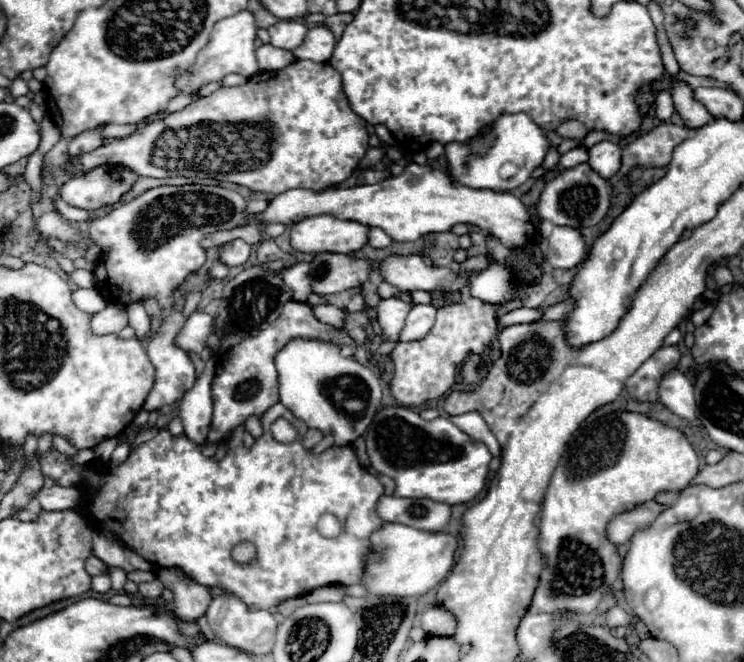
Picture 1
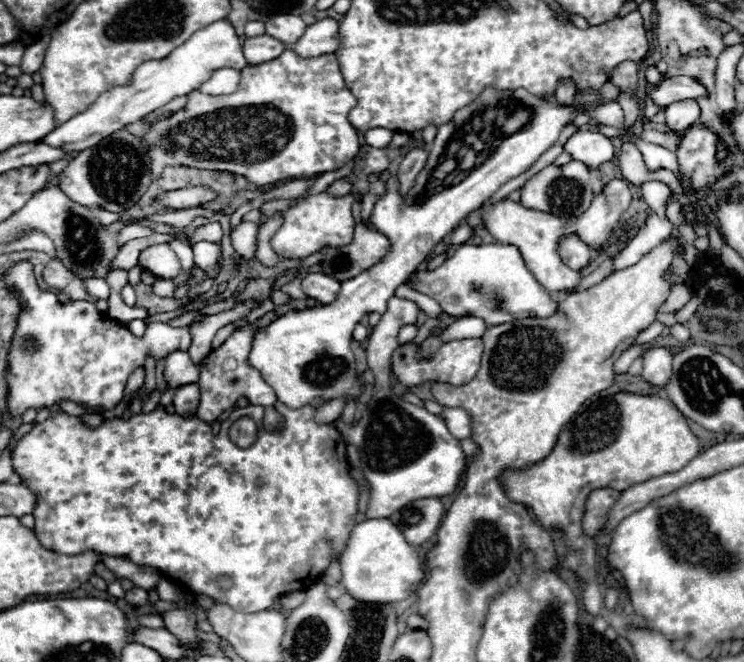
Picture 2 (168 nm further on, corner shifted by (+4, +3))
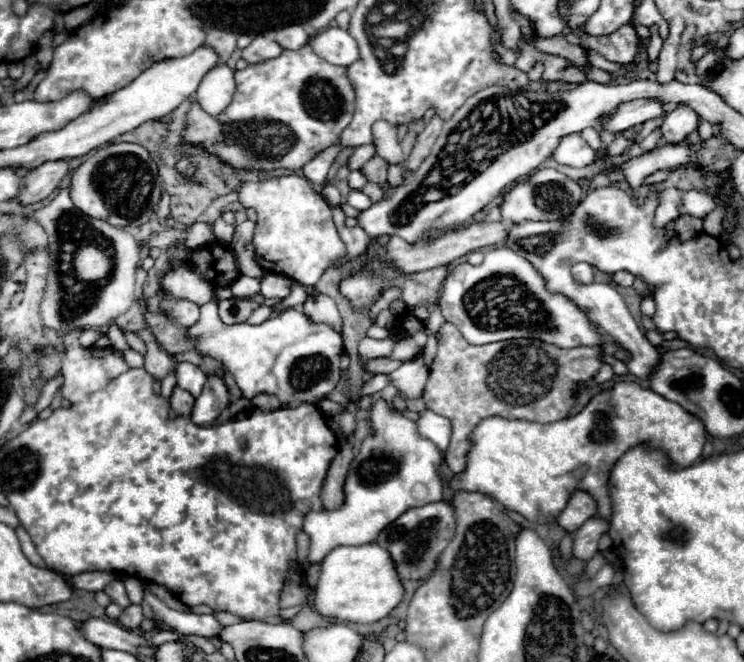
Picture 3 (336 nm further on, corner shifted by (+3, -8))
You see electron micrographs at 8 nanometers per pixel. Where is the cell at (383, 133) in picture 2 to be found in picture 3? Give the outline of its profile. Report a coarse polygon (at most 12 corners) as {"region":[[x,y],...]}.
{"region":[[374,144],[358,146],[350,156],[350,170],[358,170],[376,154]]}

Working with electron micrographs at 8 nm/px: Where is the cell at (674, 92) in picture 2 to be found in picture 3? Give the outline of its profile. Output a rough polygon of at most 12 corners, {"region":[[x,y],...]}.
{"region":[[654,98],[632,100],[604,120],[618,134],[666,110]]}

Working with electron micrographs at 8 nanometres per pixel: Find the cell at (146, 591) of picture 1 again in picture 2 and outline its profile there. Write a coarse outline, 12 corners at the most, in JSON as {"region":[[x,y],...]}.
{"region":[[133,587],[125,593],[131,607],[143,607],[147,603],[147,591]]}

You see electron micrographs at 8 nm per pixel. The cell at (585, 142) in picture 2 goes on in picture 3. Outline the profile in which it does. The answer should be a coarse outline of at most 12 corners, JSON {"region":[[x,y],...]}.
{"region":[[580,134],[562,138],[552,158],[558,164],[586,168],[596,162]]}

